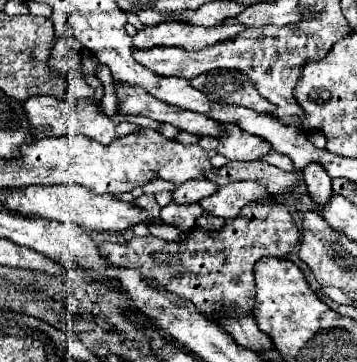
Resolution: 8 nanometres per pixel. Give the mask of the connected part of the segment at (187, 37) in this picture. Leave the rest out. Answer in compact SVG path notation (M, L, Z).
M162 22L158 26L144 26L132 38L136 50L148 50L154 46L176 46L184 50L202 50L204 46L216 44L220 40L232 38L244 26L224 26L224 28L204 28L182 22Z

